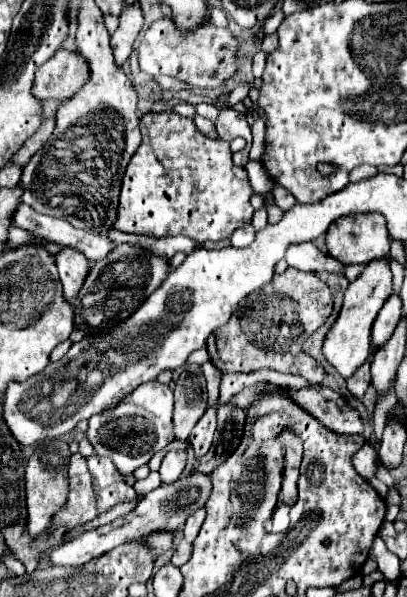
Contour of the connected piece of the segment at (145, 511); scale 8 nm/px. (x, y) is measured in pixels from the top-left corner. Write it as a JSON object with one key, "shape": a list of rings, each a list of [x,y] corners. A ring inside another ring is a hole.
{"shape":[[[192,473],[188,477],[182,477],[180,481],[176,483],[170,483],[170,485],[160,485],[158,489],[150,491],[138,505],[134,511],[130,511],[128,515],[124,517],[118,517],[116,521],[104,525],[104,527],[98,527],[98,529],[92,529],[92,531],[86,531],[78,537],[74,537],[72,541],[68,541],[66,545],[58,547],[56,551],[50,553],[50,565],[54,567],[82,567],[84,563],[100,557],[102,553],[114,549],[116,545],[122,545],[126,541],[132,541],[132,539],[138,539],[150,531],[162,531],[162,529],[168,529],[168,531],[176,531],[180,529],[186,519],[198,509],[198,507],[204,507],[208,497],[212,493],[212,481],[210,481],[210,475],[202,475],[202,473]]]}

